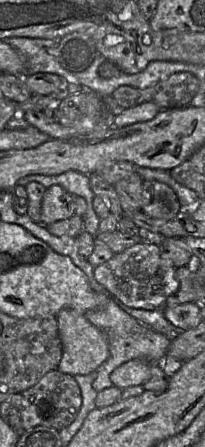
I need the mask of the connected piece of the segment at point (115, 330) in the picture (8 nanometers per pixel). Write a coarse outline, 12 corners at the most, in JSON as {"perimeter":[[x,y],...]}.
{"perimeter":[[97,293],[84,315],[107,335],[109,357],[96,370],[98,393],[133,359],[163,362],[171,340]]}

